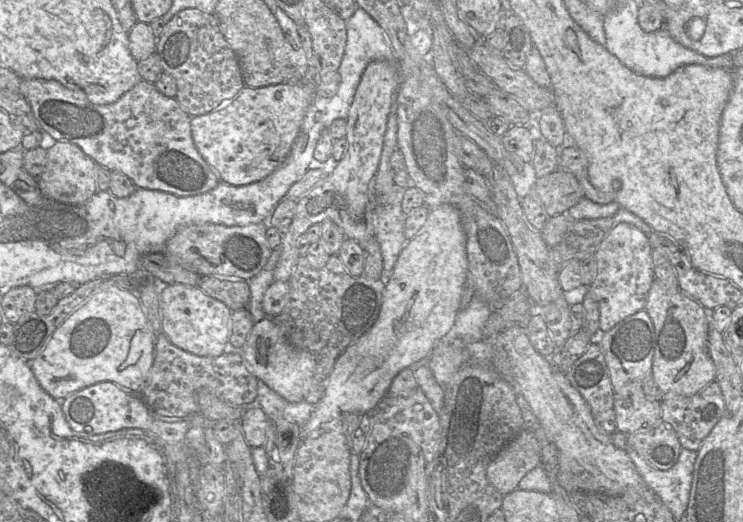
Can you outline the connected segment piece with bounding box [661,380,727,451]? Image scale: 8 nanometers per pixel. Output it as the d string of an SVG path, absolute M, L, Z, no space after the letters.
M716 380L691 396L674 393L663 394L662 396L662 421L669 423L673 427L684 449L698 451L704 439L726 413L725 400Z

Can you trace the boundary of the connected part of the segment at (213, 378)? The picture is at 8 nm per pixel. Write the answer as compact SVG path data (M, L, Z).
M155 334L153 363L139 394L149 413L166 422L189 418L198 413L197 392L201 389L207 389L221 403L232 408L246 409L257 406L257 379L247 371L238 352L225 351L217 357L196 356L175 347L163 334Z

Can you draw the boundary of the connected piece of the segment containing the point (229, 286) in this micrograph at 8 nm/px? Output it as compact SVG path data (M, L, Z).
M202 276L197 287L222 302L231 312L246 309L250 299L248 282L241 278Z

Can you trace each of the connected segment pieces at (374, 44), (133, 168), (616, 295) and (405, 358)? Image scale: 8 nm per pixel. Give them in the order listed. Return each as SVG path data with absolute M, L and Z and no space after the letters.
M360 7L356 8L353 15L348 20L345 20L345 24L347 35L346 45L337 70L341 77L340 83L337 92L333 96L325 98L327 105L323 106L322 110L318 113L317 127L313 135L316 140L319 140L322 132L328 129L335 119L346 119L348 117L349 109L361 76L370 62L377 60L396 62L387 33L365 10Z
M21 79L20 94L29 102L39 130L49 139L78 146L95 163L110 171L125 174L136 188L159 190L176 196L194 196L214 189L220 179L195 147L191 117L175 98L161 94L154 83L139 81L116 102L95 105L82 93L74 92L56 80Z
M621 222L602 240L594 256L597 275L588 286L587 294L598 304L599 329L607 332L625 318L645 309L655 279L652 246L646 233L632 224Z
M451 204L430 208L424 226L406 242L392 275L386 282L376 321L337 358L321 399L314 406L307 422L301 426L301 438L306 438L323 424L339 420L346 414L368 414L385 395L396 375L415 362L428 358L439 341L450 339L456 316L461 309L460 301L468 272L466 235L462 228L459 210Z

